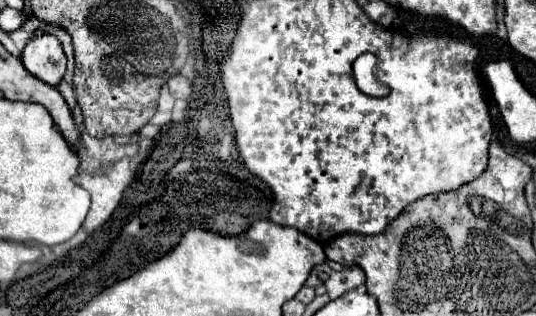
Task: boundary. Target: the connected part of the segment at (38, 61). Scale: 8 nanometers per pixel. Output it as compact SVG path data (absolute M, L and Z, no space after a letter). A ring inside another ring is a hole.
M55 35L31 39L23 49L21 61L31 75L51 87L57 87L65 75L65 53Z

